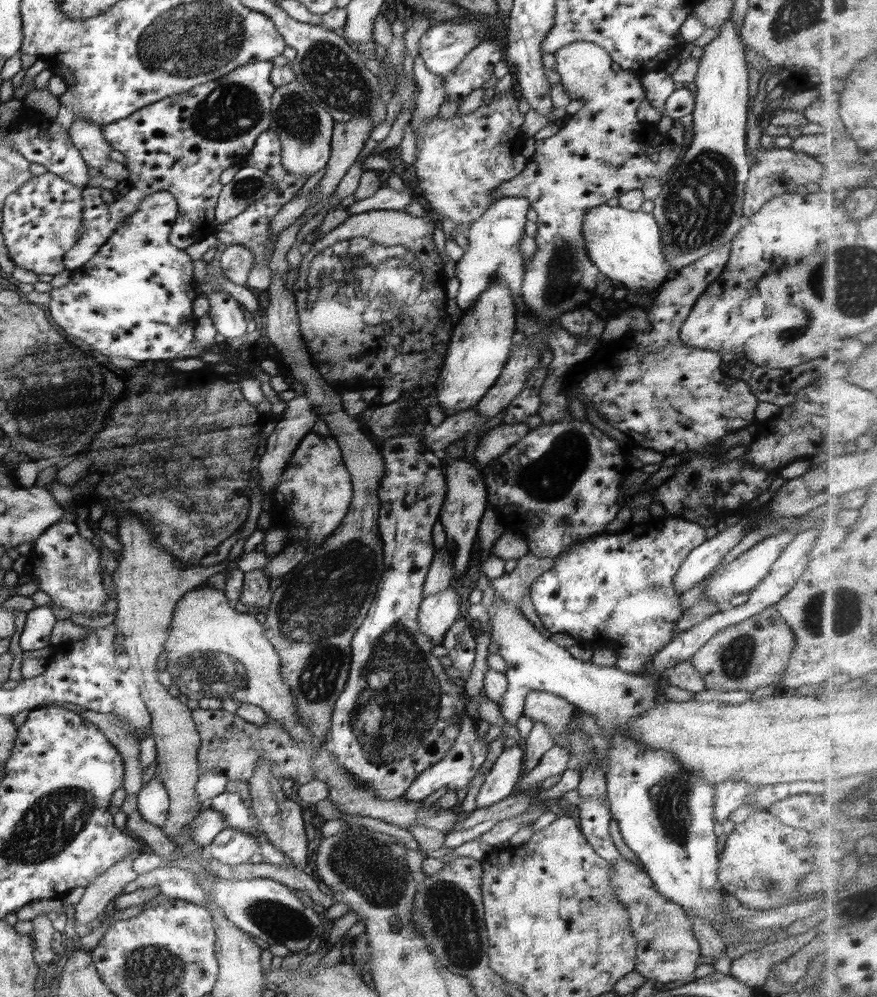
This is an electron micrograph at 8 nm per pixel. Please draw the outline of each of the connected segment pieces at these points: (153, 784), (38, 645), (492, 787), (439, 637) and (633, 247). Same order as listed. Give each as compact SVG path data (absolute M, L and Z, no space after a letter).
M153 777L143 786L137 793L136 804L144 820L161 828L166 820L170 801L167 790L160 780Z
M35 607L28 611L24 630L20 634L22 651L35 651L52 646L50 634L56 622L51 607Z
M518 744L505 748L485 774L484 783L476 795L478 809L492 806L516 792L523 774L523 759Z
M450 586L436 594L424 597L420 603L418 626L422 634L430 637L430 642L434 642L434 646L442 644L444 634L459 618L460 597L455 587Z
M600 205L584 215L582 232L587 253L599 272L630 293L646 290L656 296L658 289L675 277L675 270L665 261L660 226L651 213Z

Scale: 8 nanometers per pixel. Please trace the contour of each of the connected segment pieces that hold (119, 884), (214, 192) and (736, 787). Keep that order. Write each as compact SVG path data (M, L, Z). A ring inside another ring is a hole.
M136 856L123 858L86 886L80 902L74 905L75 922L97 924L98 916L108 910L115 898L124 894L126 884L138 876L132 869L134 858Z
M258 61L258 62L249 62L240 68L235 68L232 72L225 74L218 78L218 80L208 81L204 84L199 84L194 88L190 89L188 92L183 92L182 94L177 94L176 96L170 96L168 98L163 98L158 102L153 102L136 112L130 114L126 118L123 118L122 121L111 122L109 125L104 125L102 127L102 134L106 138L109 146L113 150L118 150L124 154L126 157L126 168L129 171L129 177L127 179L127 184L129 187L129 192L122 196L120 200L114 198L113 204L107 204L99 197L99 189L84 187L82 190L82 227L79 230L76 244L64 255L65 268L68 270L76 269L80 266L84 266L93 256L94 253L98 252L98 249L107 241L107 238L116 230L118 224L125 218L125 216L132 215L132 213L138 211L140 203L144 201L144 198L148 197L148 194L167 191L174 196L174 199L178 202L179 214L177 220L172 226L169 241L170 244L177 246L180 250L185 250L191 244L200 242L203 238L213 235L217 225L215 221L215 207L222 192L223 185L220 184L220 175L221 173L232 166L239 166L240 169L246 165L246 156L250 154L250 150L254 148L256 144L256 138L262 134L265 130L270 129L271 121L271 96L274 94L275 86L270 82L270 75L273 64L272 61Z
M726 779L715 786L714 816L722 824L739 806L744 804L750 785L736 779Z

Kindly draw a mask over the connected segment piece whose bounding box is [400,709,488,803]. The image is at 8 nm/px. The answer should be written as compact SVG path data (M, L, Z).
M465 713L462 717L462 724L460 727L460 732L454 741L454 744L450 746L450 753L442 759L442 761L430 766L430 769L426 769L422 771L415 779L414 782L410 785L410 788L406 791L406 794L403 794L400 799L406 799L409 801L416 801L416 802L423 802L423 800L432 794L432 792L436 792L436 790L440 790L440 788L449 787L451 791L457 792L462 788L468 788L470 786L471 780L480 773L480 768L488 762L488 750L487 746L482 744L482 741L478 740L478 733L477 733L477 725L478 720L470 719L468 715Z

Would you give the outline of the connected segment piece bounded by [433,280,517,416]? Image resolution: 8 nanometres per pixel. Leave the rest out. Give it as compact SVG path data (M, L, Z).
M494 280L494 283L478 295L476 302L465 309L463 316L454 324L433 396L446 416L474 407L496 382L512 353L513 336L517 331L517 308L510 288L500 280Z

